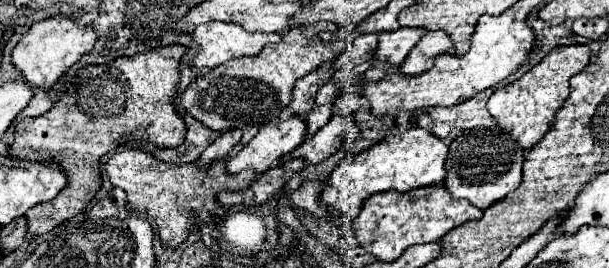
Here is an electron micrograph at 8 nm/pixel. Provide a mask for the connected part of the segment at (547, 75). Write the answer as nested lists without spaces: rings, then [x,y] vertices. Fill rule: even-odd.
[[[557,46],[537,66],[505,88],[497,88],[487,100],[487,110],[497,124],[509,132],[521,148],[533,148],[553,126],[555,112],[569,98],[569,78],[581,72],[591,62],[591,50],[587,46]]]

